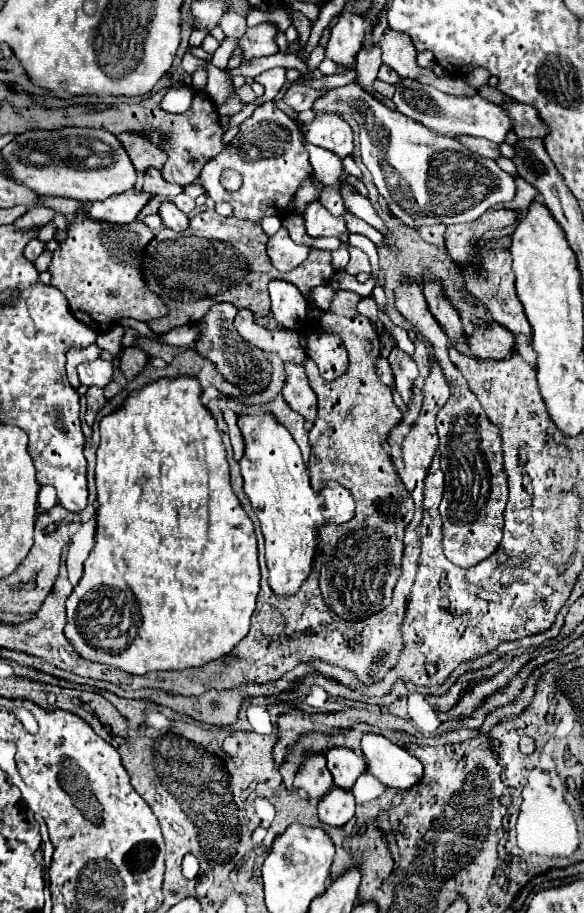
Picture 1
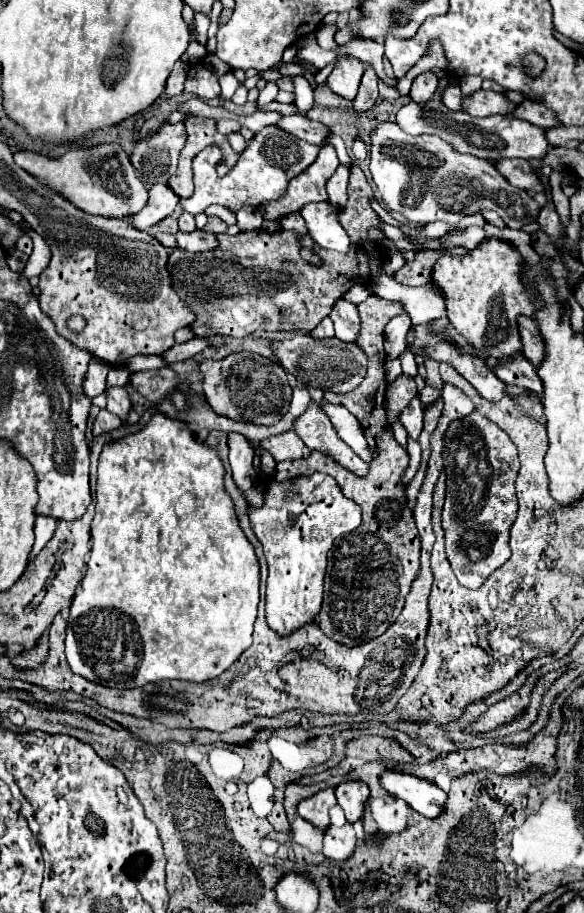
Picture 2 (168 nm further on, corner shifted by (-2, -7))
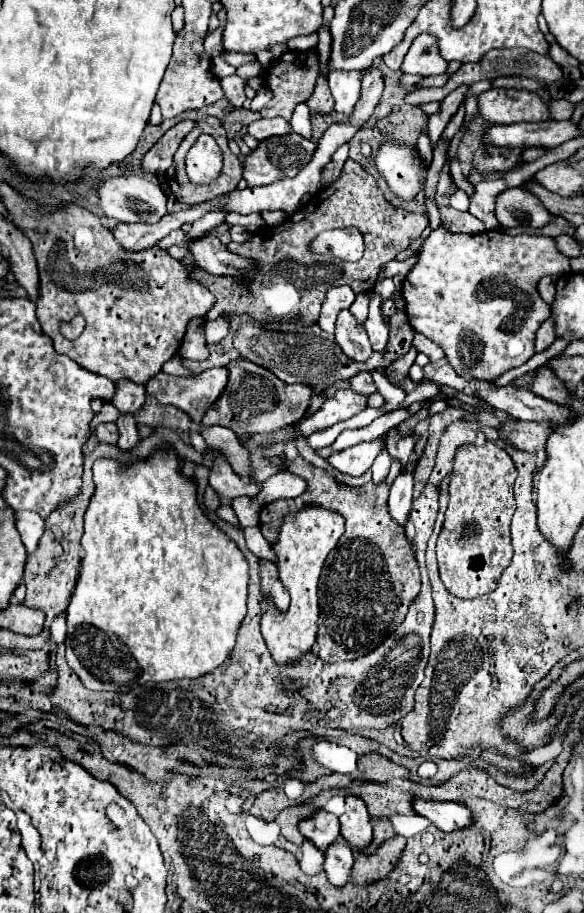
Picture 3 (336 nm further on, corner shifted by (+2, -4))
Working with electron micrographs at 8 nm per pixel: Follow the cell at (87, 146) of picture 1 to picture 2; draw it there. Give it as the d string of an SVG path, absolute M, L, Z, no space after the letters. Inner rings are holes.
M104 144L94 148L72 148L62 158L50 160L32 152L16 152L14 162L32 176L44 180L50 188L68 198L74 206L88 214L104 218L130 218L148 204L148 188L136 176L128 156L118 144Z

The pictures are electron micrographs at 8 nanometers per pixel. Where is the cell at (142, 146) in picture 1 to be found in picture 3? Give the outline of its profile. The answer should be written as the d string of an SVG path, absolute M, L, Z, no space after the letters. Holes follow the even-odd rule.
M180 121L178 125L168 129L156 141L156 145L142 157L142 171L154 173L154 175L158 175L162 171L168 171L180 141L186 137L186 133L192 129L192 125L194 125L194 121Z

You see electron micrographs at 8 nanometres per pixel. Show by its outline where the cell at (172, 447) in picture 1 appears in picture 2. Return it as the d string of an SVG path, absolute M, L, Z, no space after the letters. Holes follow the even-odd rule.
M156 414L142 432L104 446L98 460L96 514L90 526L90 536L92 536L92 548L90 548L88 570L70 606L70 620L66 628L66 658L74 674L84 676L90 682L118 690L140 688L148 682L162 682L162 680L206 682L220 676L250 646L252 626L258 608L258 586L260 586L258 558L254 554L252 544L246 540L244 532L238 526L238 518L230 496L224 492L224 466L218 454L206 444L200 444L196 436L188 430L186 422L170 420L166 416Z

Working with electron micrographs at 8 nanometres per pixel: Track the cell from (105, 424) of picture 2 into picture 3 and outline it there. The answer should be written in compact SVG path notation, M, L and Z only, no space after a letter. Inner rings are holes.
M100 423L96 427L96 437L98 441L104 441L104 443L116 443L118 441L116 423Z

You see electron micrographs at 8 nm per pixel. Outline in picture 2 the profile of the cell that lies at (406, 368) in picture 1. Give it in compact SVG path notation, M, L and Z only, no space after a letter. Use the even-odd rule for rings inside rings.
M418 396L402 410L400 414L400 422L402 426L406 428L408 432L408 438L412 440L418 440L420 432L422 432L422 416L424 416L424 410L422 410L422 404L418 400Z

